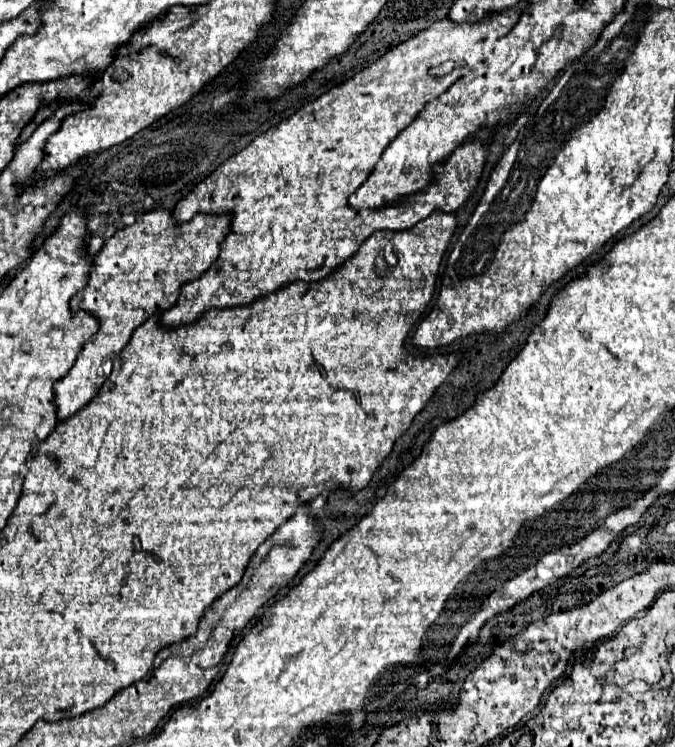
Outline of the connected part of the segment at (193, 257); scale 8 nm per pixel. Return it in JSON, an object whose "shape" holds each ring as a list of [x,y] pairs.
{"shape":[[[157,208],[157,210],[149,210],[149,212],[141,214],[135,224],[117,230],[111,238],[105,240],[105,246],[101,248],[101,252],[97,252],[97,256],[93,260],[93,268],[89,272],[87,288],[83,288],[79,298],[77,298],[79,308],[83,308],[83,310],[87,310],[99,318],[101,328],[81,348],[73,368],[65,374],[65,378],[55,382],[55,402],[57,402],[59,420],[65,420],[71,414],[75,414],[79,408],[83,408],[99,392],[103,382],[109,378],[111,358],[119,350],[125,348],[133,330],[137,326],[141,326],[147,318],[151,318],[157,308],[161,308],[161,310],[171,308],[177,302],[179,288],[185,282],[199,278],[217,260],[219,250],[221,250],[221,242],[227,236],[227,232],[231,230],[231,220],[233,220],[233,214],[203,214],[203,212],[199,212],[189,222],[177,224],[173,220],[171,210]]]}

